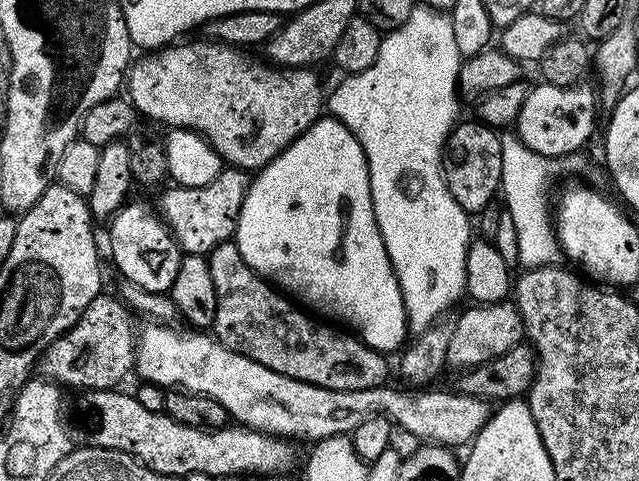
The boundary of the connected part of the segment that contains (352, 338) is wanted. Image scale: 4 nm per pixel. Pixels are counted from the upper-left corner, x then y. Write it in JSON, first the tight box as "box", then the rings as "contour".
{"box":[207,243,388,390],"contour":[[[235,243],[219,244],[207,256],[207,261],[209,274],[213,274],[213,288],[217,290],[217,318],[213,335],[226,348],[253,358],[253,362],[261,362],[261,366],[269,366],[269,370],[277,370],[277,374],[329,390],[369,390],[380,387],[386,381],[383,379],[387,376],[388,357],[384,353],[371,348],[350,331],[308,314],[274,284],[254,272],[241,258],[241,250]]]}

